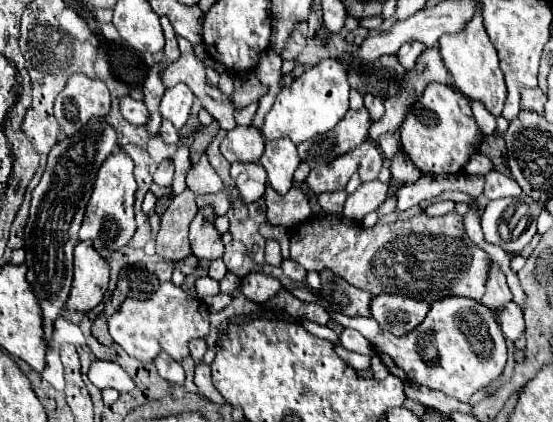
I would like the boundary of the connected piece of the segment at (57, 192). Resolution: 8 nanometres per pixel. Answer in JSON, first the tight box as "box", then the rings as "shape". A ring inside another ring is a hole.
{"box":[24,120,116,340],"shape":[[[90,120],[82,132],[60,140],[48,154],[48,162],[38,186],[32,192],[30,218],[24,228],[24,250],[28,266],[28,282],[32,284],[44,312],[44,336],[50,340],[54,320],[64,310],[72,286],[72,250],[78,244],[84,208],[94,188],[96,172],[108,154],[116,150],[116,132],[102,120]]]}

